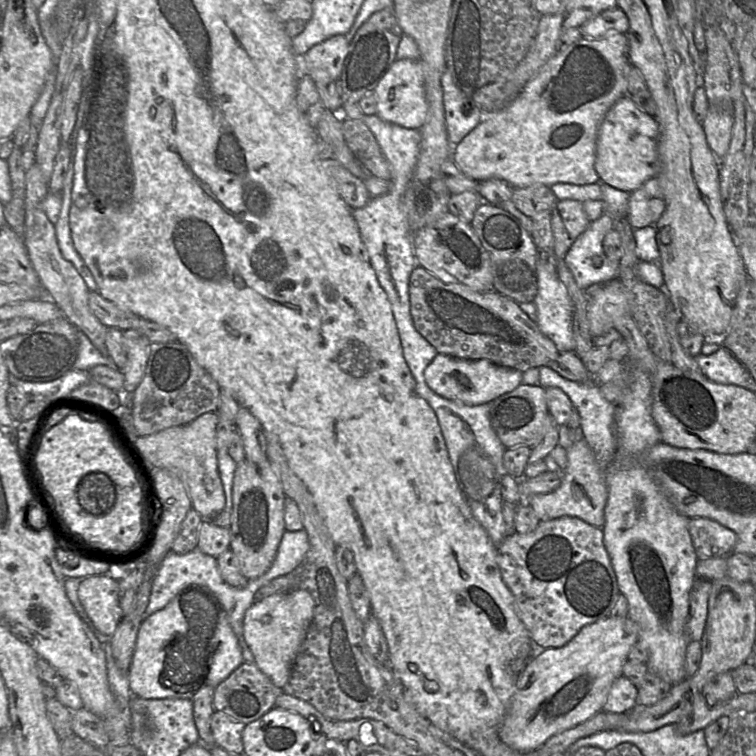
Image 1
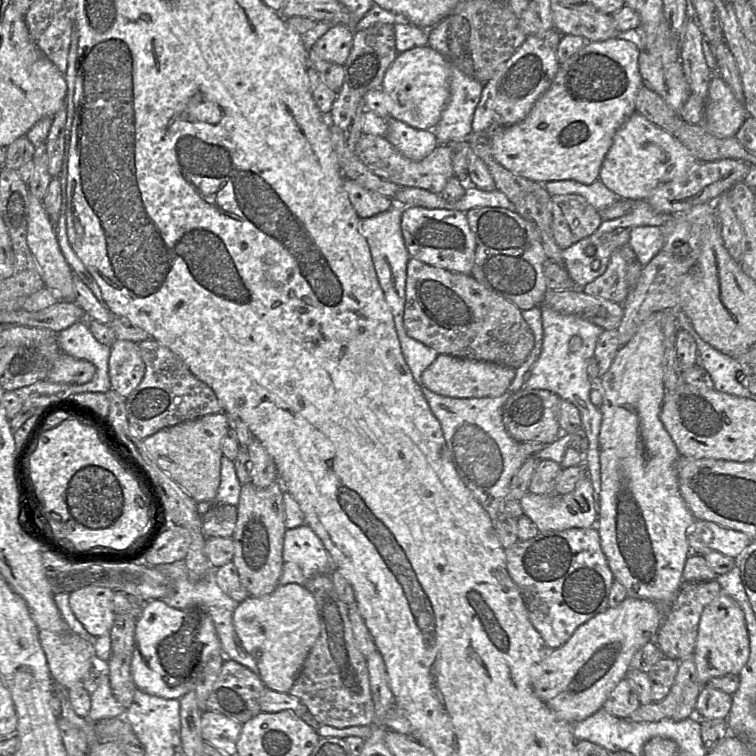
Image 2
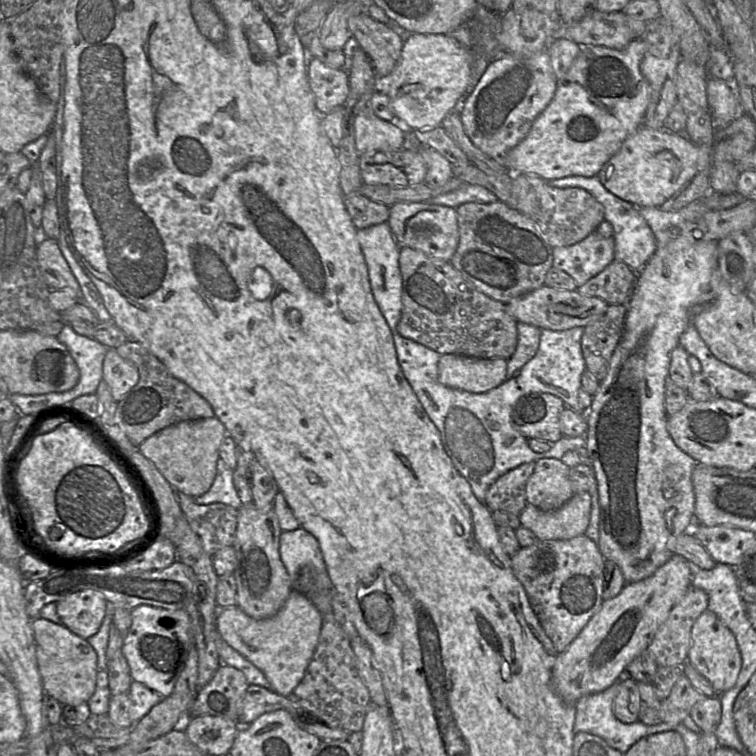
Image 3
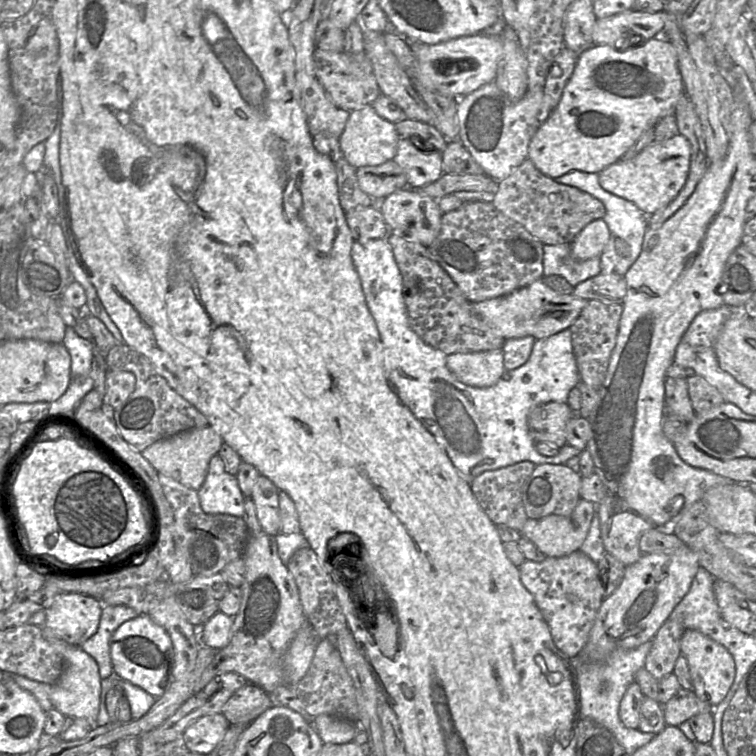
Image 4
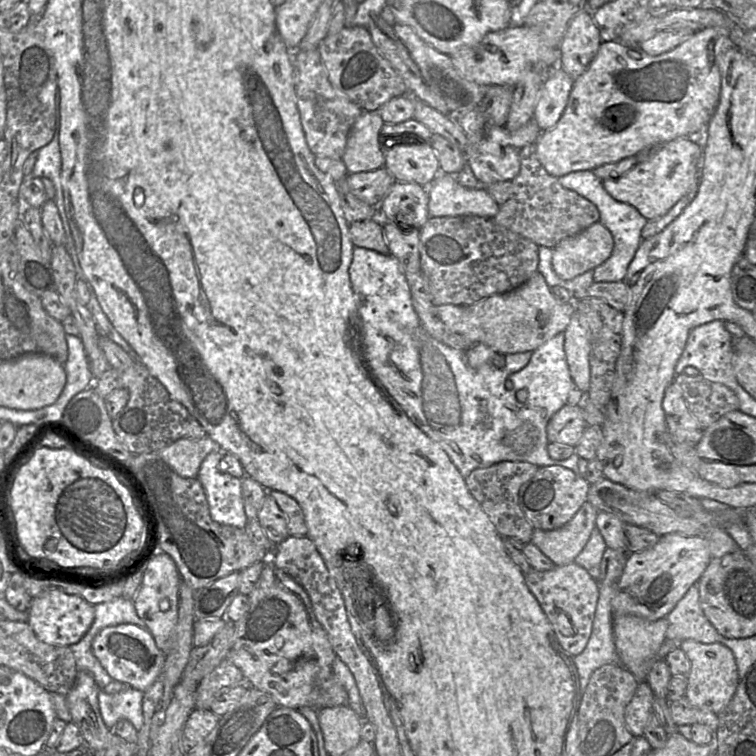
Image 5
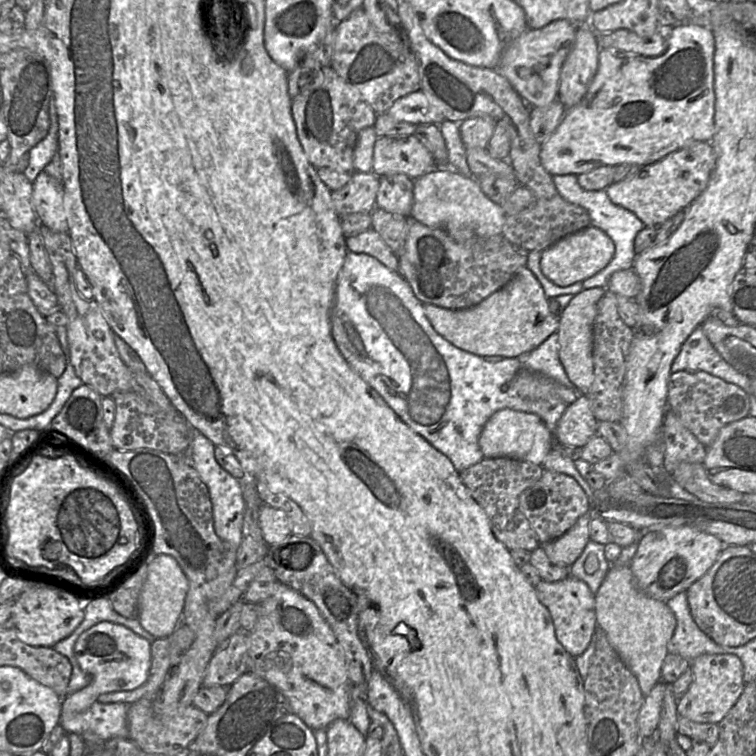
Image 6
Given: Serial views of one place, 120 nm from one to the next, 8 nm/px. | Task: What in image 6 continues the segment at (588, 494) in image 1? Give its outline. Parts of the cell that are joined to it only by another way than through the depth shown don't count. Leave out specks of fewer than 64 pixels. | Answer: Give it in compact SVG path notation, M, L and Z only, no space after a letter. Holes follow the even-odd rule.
M589 511L562 536L540 544L553 563L570 567L579 558L590 540L590 522L593 516L593 512Z

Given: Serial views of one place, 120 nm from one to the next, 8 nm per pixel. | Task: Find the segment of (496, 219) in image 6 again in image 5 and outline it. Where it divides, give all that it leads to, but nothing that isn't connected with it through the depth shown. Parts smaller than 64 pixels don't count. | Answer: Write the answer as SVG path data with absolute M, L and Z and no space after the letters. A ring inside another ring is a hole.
M440 173L427 187L428 214L431 218L453 216L479 216L493 218L499 211L499 205L484 188L467 188L457 182L454 175Z

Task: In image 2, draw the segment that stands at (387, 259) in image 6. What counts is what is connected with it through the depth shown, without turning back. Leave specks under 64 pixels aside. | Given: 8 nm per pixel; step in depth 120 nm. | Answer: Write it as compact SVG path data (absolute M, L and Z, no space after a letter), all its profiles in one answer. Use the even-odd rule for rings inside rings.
M344 178L343 184L348 198L360 219L383 213L393 206L391 199L366 189L348 178Z

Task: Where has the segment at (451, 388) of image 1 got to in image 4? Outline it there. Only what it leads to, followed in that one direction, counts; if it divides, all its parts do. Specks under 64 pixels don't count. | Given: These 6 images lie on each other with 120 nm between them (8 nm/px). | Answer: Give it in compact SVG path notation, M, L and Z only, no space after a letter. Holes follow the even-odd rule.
M502 349L454 353L446 357L446 365L461 383L477 388L495 385L505 371Z

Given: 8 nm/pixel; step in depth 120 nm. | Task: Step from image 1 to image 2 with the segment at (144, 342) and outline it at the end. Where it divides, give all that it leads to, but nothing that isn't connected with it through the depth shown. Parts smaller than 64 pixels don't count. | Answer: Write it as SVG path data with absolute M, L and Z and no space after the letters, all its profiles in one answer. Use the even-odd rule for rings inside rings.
M116 340L110 347L108 374L111 389L126 398L142 381L145 364L137 343Z

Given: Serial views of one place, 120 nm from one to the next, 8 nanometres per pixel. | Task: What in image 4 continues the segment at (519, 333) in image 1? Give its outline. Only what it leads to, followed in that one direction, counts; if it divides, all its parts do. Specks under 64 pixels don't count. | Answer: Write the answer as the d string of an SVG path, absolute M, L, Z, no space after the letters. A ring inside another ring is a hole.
M389 233L387 240L402 276L409 325L425 343L447 356L502 349L505 339L473 311L472 302L433 259L427 247L394 233Z

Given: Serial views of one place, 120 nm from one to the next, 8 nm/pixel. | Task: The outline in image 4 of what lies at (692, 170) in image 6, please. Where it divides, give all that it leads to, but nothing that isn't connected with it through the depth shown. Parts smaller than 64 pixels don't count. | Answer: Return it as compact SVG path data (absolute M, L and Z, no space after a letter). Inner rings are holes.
M683 135L668 140L652 142L635 157L621 159L599 173L600 186L621 198L634 203L650 216L667 206L686 183L691 161L691 146Z

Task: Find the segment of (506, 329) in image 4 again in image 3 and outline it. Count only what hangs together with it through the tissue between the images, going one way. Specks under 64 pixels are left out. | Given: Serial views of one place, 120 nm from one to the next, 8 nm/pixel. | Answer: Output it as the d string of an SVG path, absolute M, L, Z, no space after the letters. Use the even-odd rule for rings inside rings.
M545 284L521 297L506 303L509 314L517 321L540 329L564 331L575 327L585 327L601 318L608 303L598 297L583 296L575 291L558 290Z

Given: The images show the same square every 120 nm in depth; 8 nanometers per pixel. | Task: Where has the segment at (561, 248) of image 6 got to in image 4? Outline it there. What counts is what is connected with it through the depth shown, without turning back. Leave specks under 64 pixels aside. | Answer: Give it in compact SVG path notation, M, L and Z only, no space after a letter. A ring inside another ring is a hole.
M604 219L587 224L570 243L574 260L585 261L600 257L610 239L610 231Z

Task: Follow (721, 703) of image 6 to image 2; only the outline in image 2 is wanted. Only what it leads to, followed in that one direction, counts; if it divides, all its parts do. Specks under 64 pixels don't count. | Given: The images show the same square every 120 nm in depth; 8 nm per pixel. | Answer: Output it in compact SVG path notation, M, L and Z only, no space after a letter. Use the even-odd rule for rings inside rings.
M721 592L702 612L692 658L697 671L697 680L686 691L681 704L671 718L681 721L690 718L695 712L697 698L710 679L738 674L749 657L749 636L743 610L728 594Z

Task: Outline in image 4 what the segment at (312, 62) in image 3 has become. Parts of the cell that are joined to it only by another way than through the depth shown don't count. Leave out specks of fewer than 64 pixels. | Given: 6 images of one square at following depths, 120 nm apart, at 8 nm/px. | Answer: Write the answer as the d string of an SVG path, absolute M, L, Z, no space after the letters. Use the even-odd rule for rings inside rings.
M316 48L313 60L317 78L337 107L351 112L366 105L371 105L381 94L368 57L367 61L358 63L347 51L332 52Z

